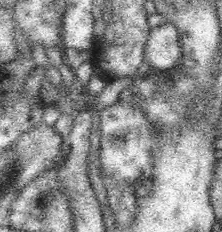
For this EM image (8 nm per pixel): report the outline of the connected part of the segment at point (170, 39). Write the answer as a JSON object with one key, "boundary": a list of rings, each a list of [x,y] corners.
{"boundary":[[[172,22],[154,28],[146,40],[144,60],[150,64],[152,70],[174,70],[182,56],[180,48],[180,34]]]}

